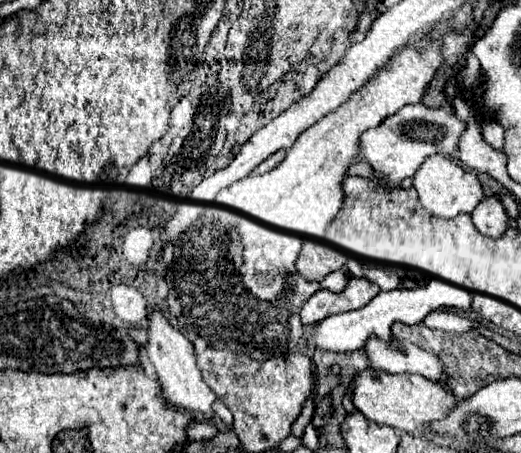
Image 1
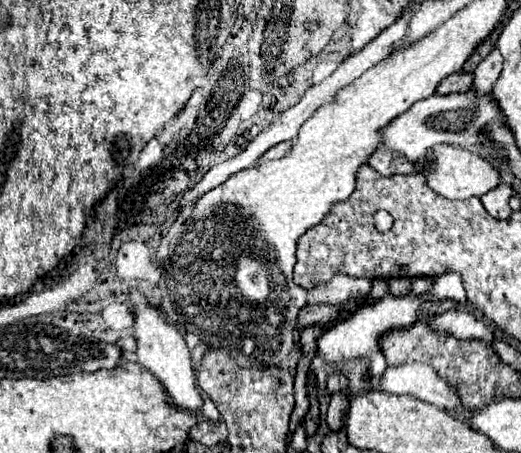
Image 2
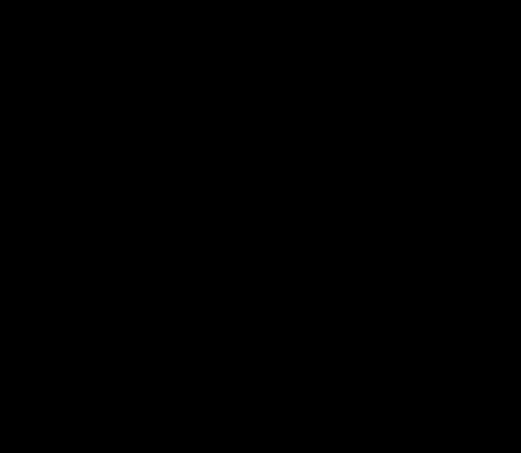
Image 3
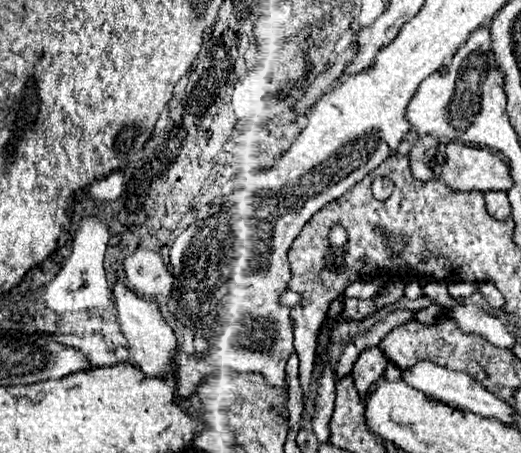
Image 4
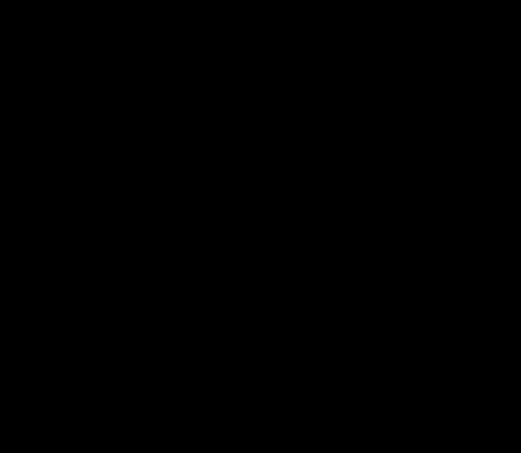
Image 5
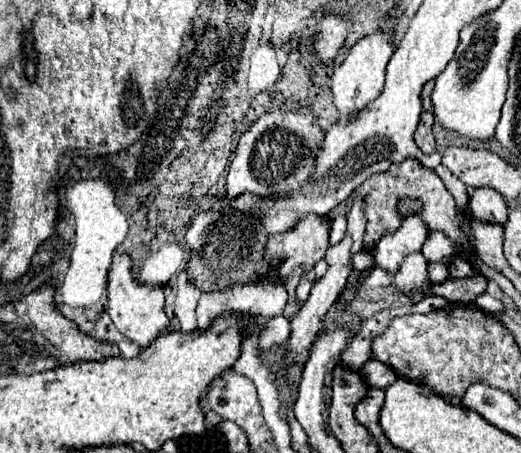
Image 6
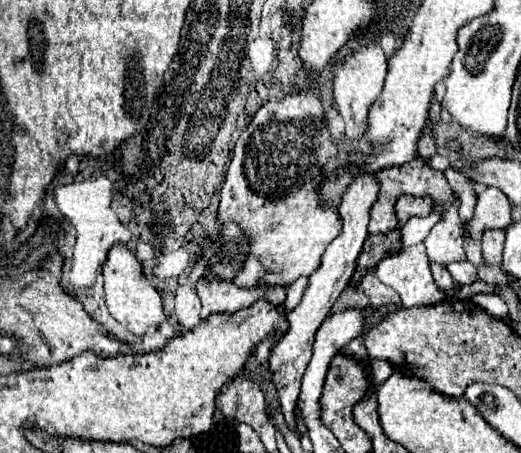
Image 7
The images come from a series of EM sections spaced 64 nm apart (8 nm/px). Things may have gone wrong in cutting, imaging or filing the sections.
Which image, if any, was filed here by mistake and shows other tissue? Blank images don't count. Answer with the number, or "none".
none

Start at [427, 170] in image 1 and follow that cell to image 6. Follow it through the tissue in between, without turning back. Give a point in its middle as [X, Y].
[478, 168]

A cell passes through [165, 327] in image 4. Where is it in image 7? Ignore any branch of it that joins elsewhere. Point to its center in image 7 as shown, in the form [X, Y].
[136, 305]

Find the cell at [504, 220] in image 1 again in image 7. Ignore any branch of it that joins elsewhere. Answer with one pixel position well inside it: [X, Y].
[493, 210]

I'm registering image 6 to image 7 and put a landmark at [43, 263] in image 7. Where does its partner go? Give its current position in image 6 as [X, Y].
[43, 275]

